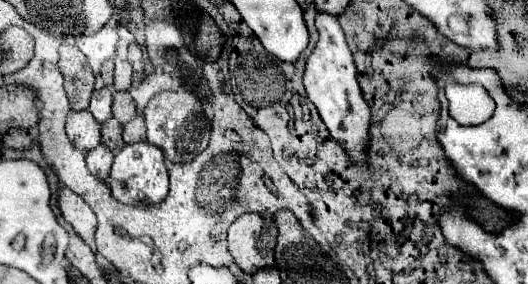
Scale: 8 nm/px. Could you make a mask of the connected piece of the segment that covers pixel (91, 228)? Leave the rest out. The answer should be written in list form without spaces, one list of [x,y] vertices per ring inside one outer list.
[[[67,186],[59,188],[59,196],[57,196],[57,206],[65,218],[65,222],[69,222],[73,226],[73,230],[79,234],[79,238],[85,240],[85,244],[89,244],[89,248],[93,252],[97,252],[95,248],[95,228],[97,228],[97,218],[93,214],[93,210],[83,202],[81,196],[77,196],[75,192],[71,192]]]

